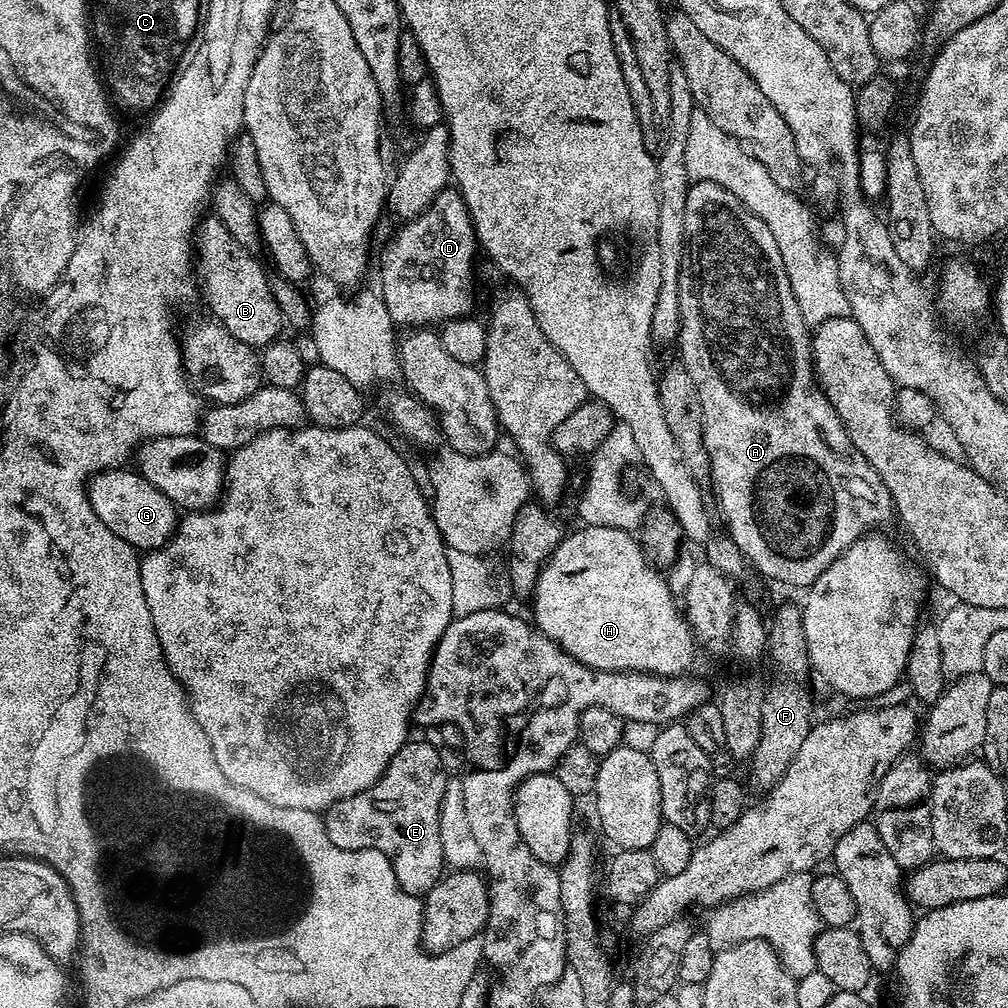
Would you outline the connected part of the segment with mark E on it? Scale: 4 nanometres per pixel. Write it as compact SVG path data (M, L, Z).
M422 738L409 739L402 750L390 758L390 766L386 766L382 778L378 778L374 786L362 790L362 794L342 798L342 802L334 802L322 816L324 829L334 846L355 852L359 848L373 848L386 854L392 864L394 878L398 878L398 886L418 897L427 894L446 872L439 833L439 811L442 810L443 792L450 776L444 773L444 760L440 752L437 745L427 744Z

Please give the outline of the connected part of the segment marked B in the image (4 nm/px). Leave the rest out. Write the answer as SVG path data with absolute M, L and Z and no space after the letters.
M208 214L201 219L198 225L198 239L194 244L198 253L198 280L202 285L202 296L208 303L208 308L213 312L215 323L221 324L227 332L234 334L238 342L246 342L251 348L262 349L272 343L281 335L282 317L278 310L278 302L272 297L272 285L269 273L264 273L264 268L255 260L253 253L247 248L242 248L234 242L230 230L222 226L222 222L215 214Z

